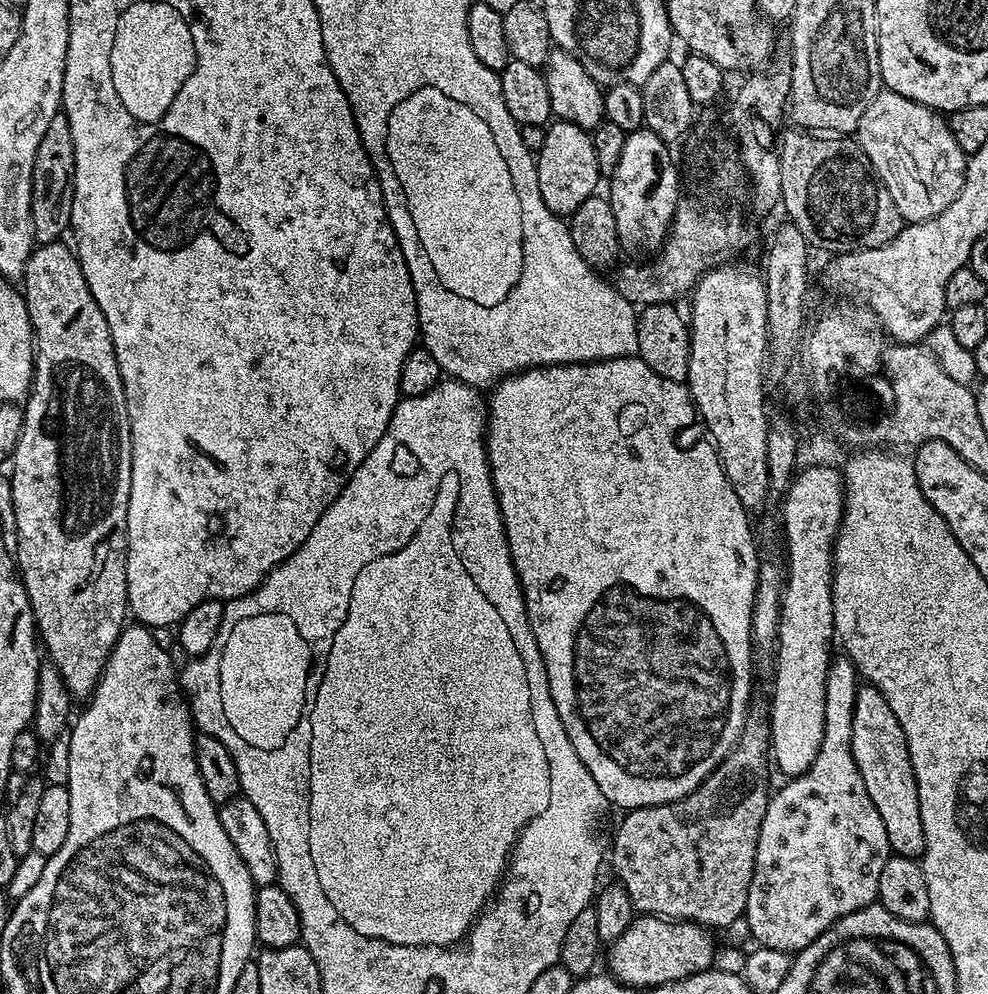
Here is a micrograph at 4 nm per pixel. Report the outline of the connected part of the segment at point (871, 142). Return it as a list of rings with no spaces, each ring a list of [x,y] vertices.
[[[881,90],[874,102],[866,106],[866,114],[862,114],[854,136],[872,163],[876,177],[890,190],[898,214],[908,224],[932,220],[958,198],[968,156],[958,146],[947,119],[935,108],[902,98],[902,94]]]

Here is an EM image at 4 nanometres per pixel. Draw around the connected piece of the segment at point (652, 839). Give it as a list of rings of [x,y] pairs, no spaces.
[[[753,711],[744,721],[744,728],[740,731],[740,737],[736,745],[728,753],[723,764],[712,771],[706,779],[700,783],[690,794],[683,796],[681,800],[675,800],[669,804],[655,804],[649,808],[634,808],[623,813],[624,821],[616,828],[616,837],[612,840],[612,868],[616,871],[615,879],[630,894],[630,902],[637,913],[650,916],[662,916],[666,920],[677,922],[691,922],[703,924],[709,930],[716,928],[728,928],[737,919],[743,917],[746,910],[746,898],[750,890],[750,878],[754,874],[754,858],[758,850],[758,834],[762,826],[762,818],[766,814],[766,806],[770,799],[770,787],[768,788],[768,768],[770,772],[770,720],[767,715]]]

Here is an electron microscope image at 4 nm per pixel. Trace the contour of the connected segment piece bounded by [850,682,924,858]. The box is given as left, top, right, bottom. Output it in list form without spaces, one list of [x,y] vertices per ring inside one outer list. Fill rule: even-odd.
[[[871,682],[861,683],[856,689],[850,750],[854,754],[858,774],[862,774],[862,782],[866,782],[866,794],[870,794],[870,802],[874,802],[874,807],[882,818],[882,826],[886,826],[889,849],[898,856],[919,857],[924,851],[922,810],[918,810],[918,788],[914,778],[914,766],[910,766],[910,750],[906,746],[906,734],[902,734],[902,722],[898,722],[894,710],[890,710],[890,702],[882,698],[880,691]]]

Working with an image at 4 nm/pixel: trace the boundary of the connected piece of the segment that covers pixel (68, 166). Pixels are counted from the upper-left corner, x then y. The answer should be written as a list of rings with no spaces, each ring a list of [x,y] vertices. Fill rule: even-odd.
[[[63,114],[50,118],[42,142],[38,142],[38,154],[32,171],[32,235],[37,245],[55,244],[72,223],[72,175],[74,174],[74,134],[70,134],[70,122]]]

